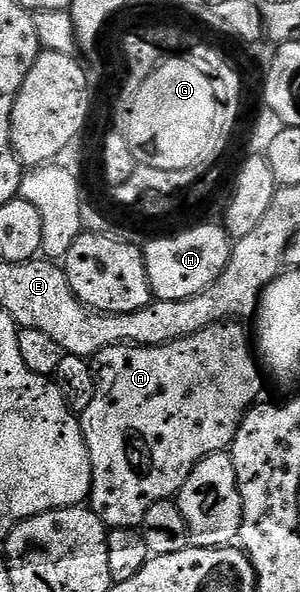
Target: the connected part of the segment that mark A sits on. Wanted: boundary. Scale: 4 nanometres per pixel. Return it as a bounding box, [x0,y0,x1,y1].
[80,321,262,530]

